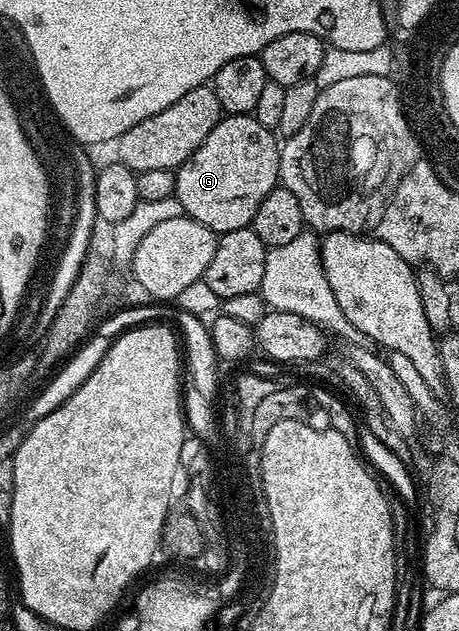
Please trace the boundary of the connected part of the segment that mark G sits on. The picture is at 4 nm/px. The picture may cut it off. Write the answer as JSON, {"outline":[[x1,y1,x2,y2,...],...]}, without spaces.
{"outline":[[228,114,219,119,219,123,213,128,213,132,209,132,209,136,205,136,205,140,201,144,201,148,197,148,197,152,193,152,193,156,189,156,189,160,185,160,185,164,181,164,175,171,175,193,174,201,179,201,179,206,186,217,197,220,201,224,205,224,205,228,215,231,216,235,225,232,233,232,237,228,245,228,251,225,251,221,257,216,257,208,261,208,261,200,265,200,265,196,269,196,269,192,273,192,273,188,280,185,279,181,279,148,280,143,275,142,276,135,272,133,268,127,257,124,257,120,251,114]]}

